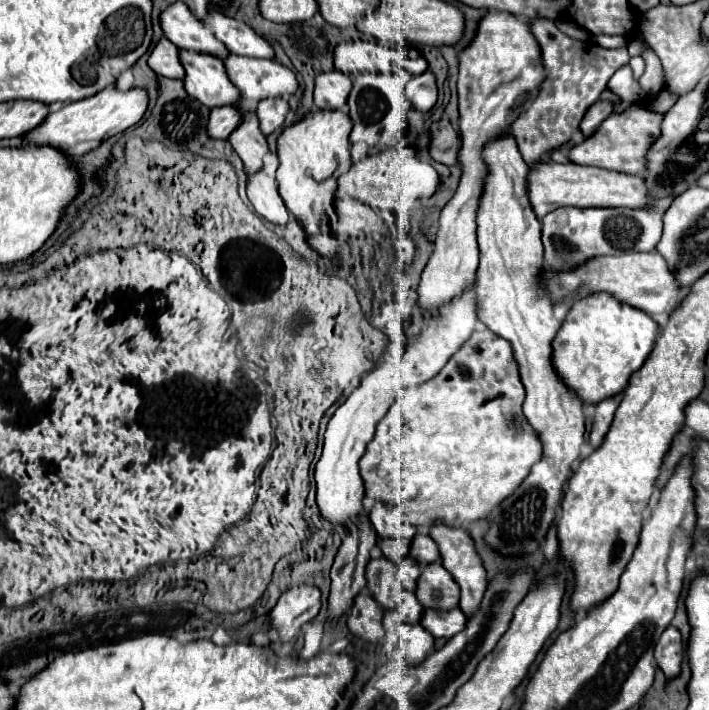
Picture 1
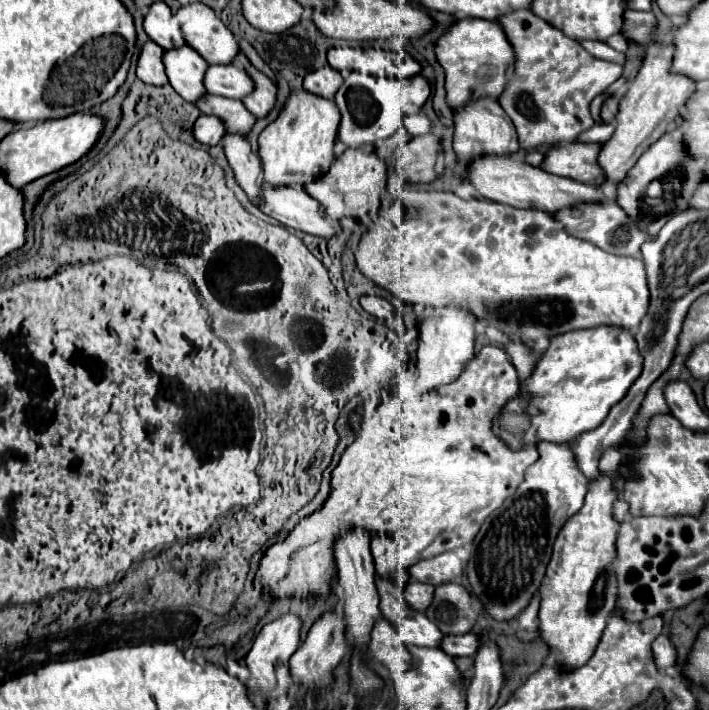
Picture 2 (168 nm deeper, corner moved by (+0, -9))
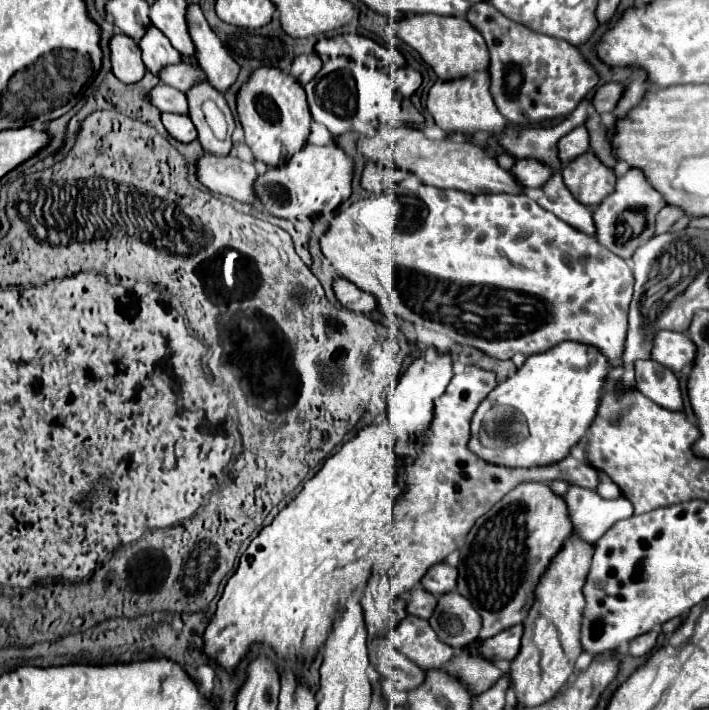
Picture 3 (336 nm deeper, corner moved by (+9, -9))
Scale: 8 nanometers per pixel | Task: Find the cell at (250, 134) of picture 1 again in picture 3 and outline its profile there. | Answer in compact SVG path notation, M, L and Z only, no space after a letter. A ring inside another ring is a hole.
M158 84L150 92L150 100L162 112L176 112L176 114L186 114L186 116L190 114L190 108L186 104L186 94L178 92L176 88L170 88L168 84Z

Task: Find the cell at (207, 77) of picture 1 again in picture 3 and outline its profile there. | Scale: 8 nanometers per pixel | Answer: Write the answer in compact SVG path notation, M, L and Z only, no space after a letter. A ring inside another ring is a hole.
M150 26L144 34L144 38L140 40L140 50L142 50L142 60L144 60L146 68L154 76L158 76L158 72L162 68L166 68L166 64L182 62L182 54L154 26Z

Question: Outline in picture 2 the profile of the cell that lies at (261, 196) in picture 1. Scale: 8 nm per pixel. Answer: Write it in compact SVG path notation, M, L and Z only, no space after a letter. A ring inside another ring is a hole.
M223 134L223 152L227 156L229 166L235 172L239 186L247 192L253 204L259 204L259 182L261 182L261 164L251 156L249 140L243 134Z

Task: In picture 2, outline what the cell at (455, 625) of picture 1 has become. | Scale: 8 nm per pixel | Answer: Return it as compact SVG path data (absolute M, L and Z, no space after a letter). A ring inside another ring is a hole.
M467 634L467 636L445 636L441 648L443 652L451 656L475 656L481 646L481 640L477 634Z

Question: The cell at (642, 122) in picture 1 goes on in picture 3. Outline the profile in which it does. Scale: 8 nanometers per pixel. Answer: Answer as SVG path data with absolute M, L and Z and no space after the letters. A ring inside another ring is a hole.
M520 158L520 160L516 160L512 174L526 190L532 190L532 188L542 188L542 184L554 174L554 170L548 164L542 164L540 160Z

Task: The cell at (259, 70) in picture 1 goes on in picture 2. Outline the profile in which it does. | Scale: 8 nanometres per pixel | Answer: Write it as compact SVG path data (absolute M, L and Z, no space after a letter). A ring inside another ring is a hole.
M219 64L219 66L207 66L203 76L203 86L207 94L217 94L225 98L243 98L253 88L251 76L245 76L245 72L235 64Z

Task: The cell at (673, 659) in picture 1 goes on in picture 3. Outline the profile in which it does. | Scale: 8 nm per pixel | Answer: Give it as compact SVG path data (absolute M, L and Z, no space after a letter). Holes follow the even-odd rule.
M652 630L652 632L646 632L646 634L638 636L636 640L632 640L630 648L628 648L630 656L636 656L636 658L648 656L654 650L654 646L656 646L656 636L658 636L658 632Z

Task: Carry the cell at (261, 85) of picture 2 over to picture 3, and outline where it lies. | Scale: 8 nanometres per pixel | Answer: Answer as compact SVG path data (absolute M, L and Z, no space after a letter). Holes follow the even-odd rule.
M188 4L188 26L196 46L198 64L206 72L210 84L214 84L218 92L226 94L240 74L236 60L230 56L230 52L226 52L222 40L218 40L214 30L208 26L198 4Z

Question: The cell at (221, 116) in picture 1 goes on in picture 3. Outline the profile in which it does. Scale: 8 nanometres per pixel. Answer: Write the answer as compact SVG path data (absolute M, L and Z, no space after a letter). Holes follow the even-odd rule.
M162 114L162 122L168 130L168 134L172 138L176 138L178 142L192 142L196 140L196 132L194 132L194 124L190 120L190 116L182 116L182 114Z

